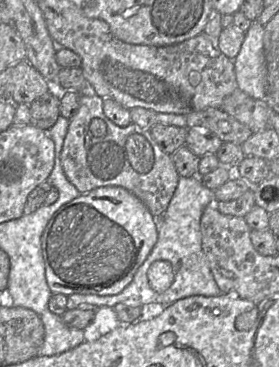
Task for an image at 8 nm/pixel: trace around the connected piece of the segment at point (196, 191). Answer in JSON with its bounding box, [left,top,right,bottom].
[67,177,222,309]

